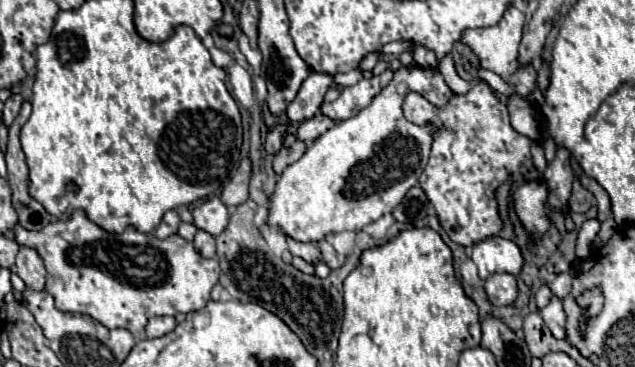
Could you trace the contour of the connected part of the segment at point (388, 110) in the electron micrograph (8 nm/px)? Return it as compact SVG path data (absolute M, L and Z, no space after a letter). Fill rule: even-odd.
M402 66L394 72L394 78L390 84L372 100L370 106L360 110L350 120L336 122L326 134L322 134L318 140L310 144L310 148L304 152L304 156L290 164L284 174L280 174L280 180L274 188L274 194L270 198L270 216L268 224L280 226L284 234L292 236L300 242L318 242L326 238L330 232L344 232L352 230L358 232L366 224L378 220L384 214L390 214L406 196L406 192L418 184L418 178L424 170L422 154L430 154L434 128L432 124L412 124L402 114L402 100L408 92L418 92L426 100L430 100L434 106L442 108L448 104L448 100L454 96L454 92L444 82L442 74L436 68L420 68L420 66ZM404 82L404 94L398 92L398 86Z

